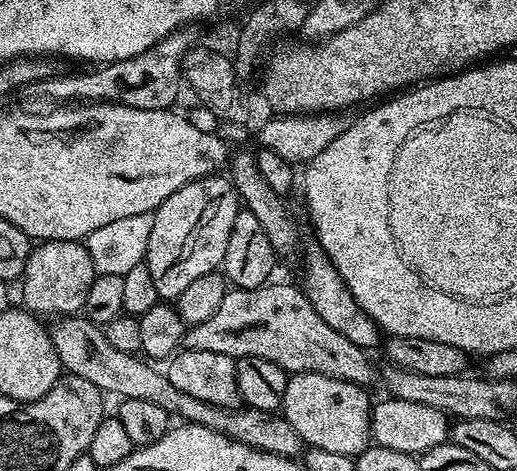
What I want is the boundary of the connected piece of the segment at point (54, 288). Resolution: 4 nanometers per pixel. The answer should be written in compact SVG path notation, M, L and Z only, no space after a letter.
M47 239L39 242L31 250L26 267L20 276L23 299L21 302L25 310L33 311L39 317L47 317L46 315L65 317L79 314L88 301L88 289L92 289L95 274L92 257L88 253L85 242L77 239L72 241Z

